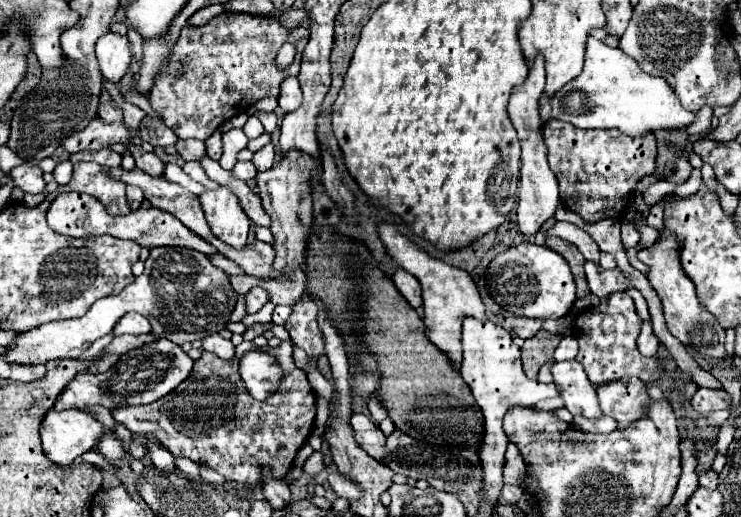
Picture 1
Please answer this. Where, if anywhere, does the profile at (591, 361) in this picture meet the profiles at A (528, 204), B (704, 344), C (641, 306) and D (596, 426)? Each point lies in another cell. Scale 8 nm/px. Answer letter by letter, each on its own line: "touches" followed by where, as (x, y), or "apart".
A: apart
B: apart
C: touches (634, 305)
D: apart

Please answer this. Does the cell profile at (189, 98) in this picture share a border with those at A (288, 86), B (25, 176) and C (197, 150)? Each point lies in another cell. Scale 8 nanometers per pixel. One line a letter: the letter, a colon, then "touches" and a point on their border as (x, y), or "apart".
A: touches (282, 81)
B: apart
C: touches (192, 138)

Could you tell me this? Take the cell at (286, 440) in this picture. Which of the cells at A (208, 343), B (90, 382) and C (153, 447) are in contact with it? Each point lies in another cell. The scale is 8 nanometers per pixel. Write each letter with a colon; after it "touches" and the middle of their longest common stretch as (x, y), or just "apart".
A: touches (220, 356)
B: touches (165, 394)
C: touches (162, 445)

